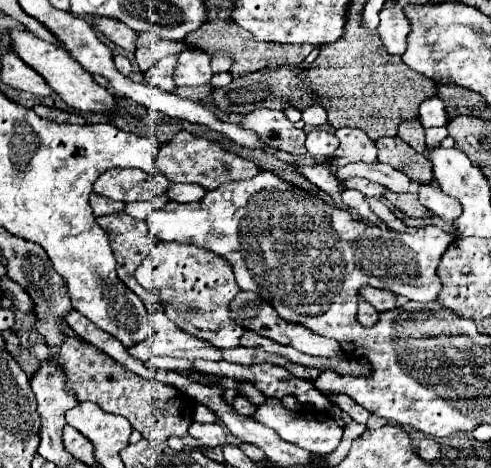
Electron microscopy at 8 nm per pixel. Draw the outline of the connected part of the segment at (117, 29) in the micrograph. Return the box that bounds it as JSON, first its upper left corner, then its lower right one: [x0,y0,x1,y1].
[94,16,136,50]

